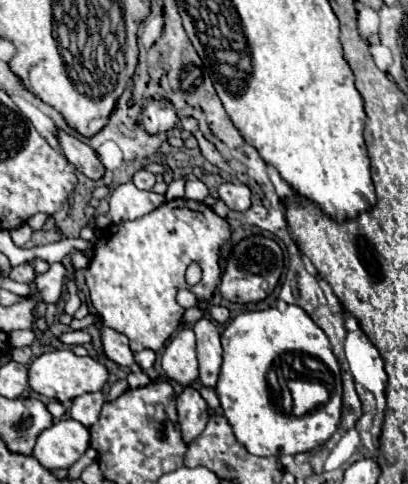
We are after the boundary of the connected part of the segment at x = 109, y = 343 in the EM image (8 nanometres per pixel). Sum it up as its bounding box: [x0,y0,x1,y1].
[101,326,133,366]

